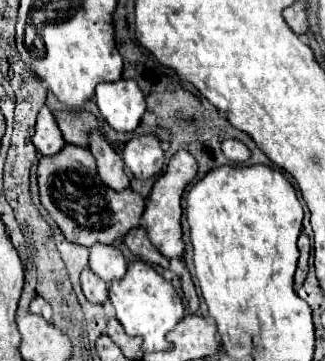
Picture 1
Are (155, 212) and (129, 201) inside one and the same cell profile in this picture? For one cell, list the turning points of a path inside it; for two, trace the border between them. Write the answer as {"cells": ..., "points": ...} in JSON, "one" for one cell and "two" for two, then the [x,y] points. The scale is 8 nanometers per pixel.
{"cells":"two","points":[[146,199],[142,225],[145,227],[149,240],[155,245],[155,248],[158,248],[161,254],[171,259]]}

